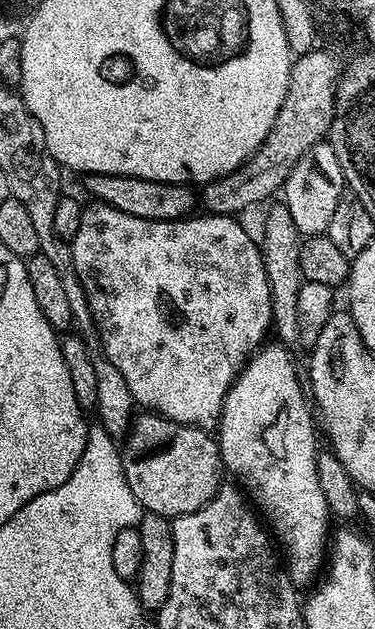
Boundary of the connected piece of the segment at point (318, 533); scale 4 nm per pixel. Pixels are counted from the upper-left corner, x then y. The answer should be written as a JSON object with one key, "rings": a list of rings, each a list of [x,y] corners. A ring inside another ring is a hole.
{"rings":[[[267,341],[250,356],[242,367],[242,372],[234,378],[234,384],[228,389],[222,406],[222,415],[218,418],[216,438],[223,468],[229,474],[231,471],[239,479],[237,482],[241,490],[260,512],[265,526],[272,532],[280,547],[282,542],[282,547],[286,550],[284,563],[295,587],[306,589],[319,578],[327,562],[328,540],[332,535],[332,516],[328,509],[328,501],[324,501],[324,489],[320,489],[320,480],[316,477],[316,457],[320,450],[318,439],[314,436],[316,419],[307,396],[306,399],[302,396],[304,383],[303,380],[302,383],[298,380],[298,367],[290,355],[291,348],[285,344]]]}

